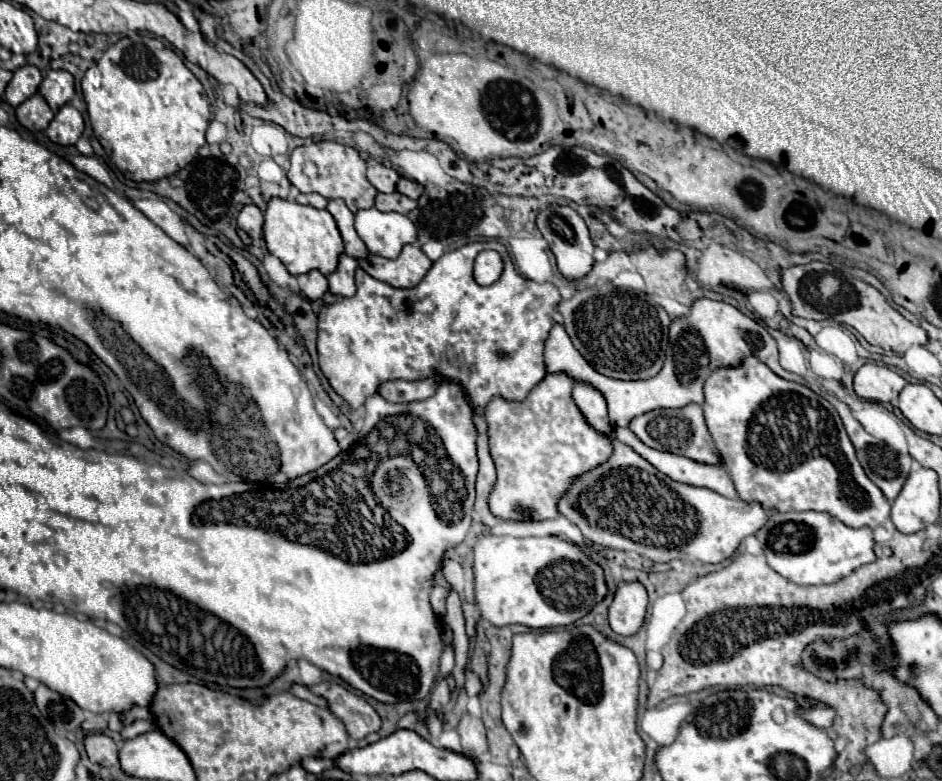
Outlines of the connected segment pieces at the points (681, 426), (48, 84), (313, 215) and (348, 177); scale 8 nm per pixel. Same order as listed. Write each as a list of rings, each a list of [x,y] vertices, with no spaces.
[[[687,404],[685,408],[659,408],[659,410],[651,410],[645,412],[637,418],[631,420],[629,428],[641,438],[641,442],[645,442],[647,446],[655,448],[655,450],[665,450],[665,452],[673,452],[685,458],[691,458],[695,462],[701,464],[717,464],[723,466],[721,454],[715,448],[715,442],[707,430],[705,418],[703,418],[703,410],[699,404]]]
[[[49,70],[45,80],[41,82],[39,94],[47,100],[53,112],[57,112],[63,104],[67,104],[75,94],[73,76],[67,70]]]
[[[271,198],[265,210],[265,242],[267,250],[275,254],[285,268],[299,276],[311,270],[319,270],[323,276],[329,276],[339,262],[339,254],[343,254],[343,240],[337,232],[337,224],[327,210],[317,210],[313,206],[303,206],[283,198]]]
[[[319,140],[313,144],[299,146],[291,154],[291,168],[287,172],[287,178],[301,192],[317,192],[327,200],[341,198],[351,212],[375,206],[377,190],[365,178],[365,160],[359,156],[359,152],[353,146],[343,146],[339,142],[329,142],[329,140]]]

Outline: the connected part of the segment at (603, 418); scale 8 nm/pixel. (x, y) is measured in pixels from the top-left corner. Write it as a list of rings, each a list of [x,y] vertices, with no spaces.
[[[575,382],[573,400],[581,408],[581,412],[585,414],[585,418],[589,420],[589,424],[595,430],[610,432],[611,427],[608,425],[607,403],[603,394],[597,392],[597,388],[593,388],[591,384],[585,384],[585,382]]]

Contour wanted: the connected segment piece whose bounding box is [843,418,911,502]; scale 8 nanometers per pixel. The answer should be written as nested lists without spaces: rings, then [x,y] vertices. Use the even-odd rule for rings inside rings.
[[[855,418],[843,420],[843,422],[857,450],[857,460],[861,462],[865,474],[875,486],[881,488],[883,496],[889,502],[893,502],[907,480],[907,474],[911,468],[911,456],[899,454],[891,450],[885,442],[867,434],[865,428]]]

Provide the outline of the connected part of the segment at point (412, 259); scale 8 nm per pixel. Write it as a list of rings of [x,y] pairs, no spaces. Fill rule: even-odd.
[[[405,244],[401,254],[395,260],[367,254],[367,258],[359,260],[359,266],[373,278],[387,282],[395,288],[413,288],[417,286],[427,270],[431,268],[429,256],[415,244]]]

